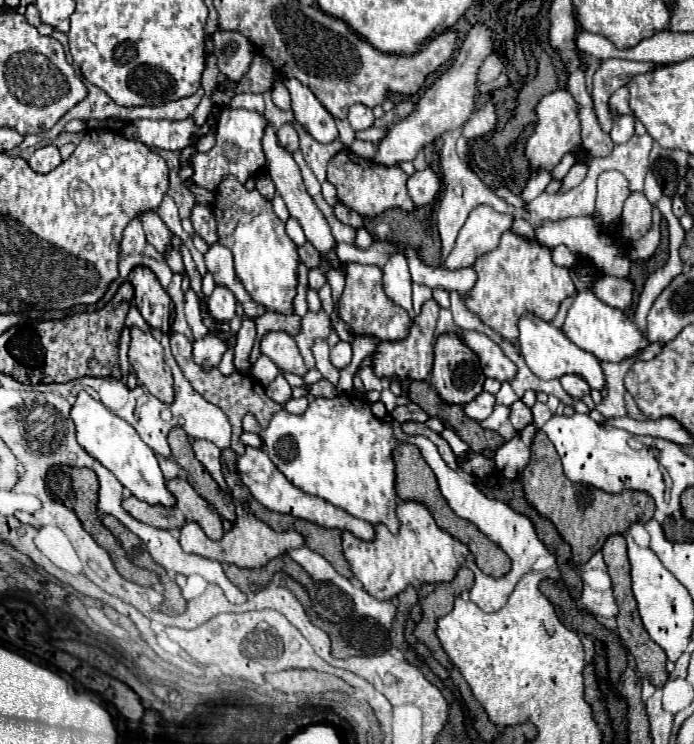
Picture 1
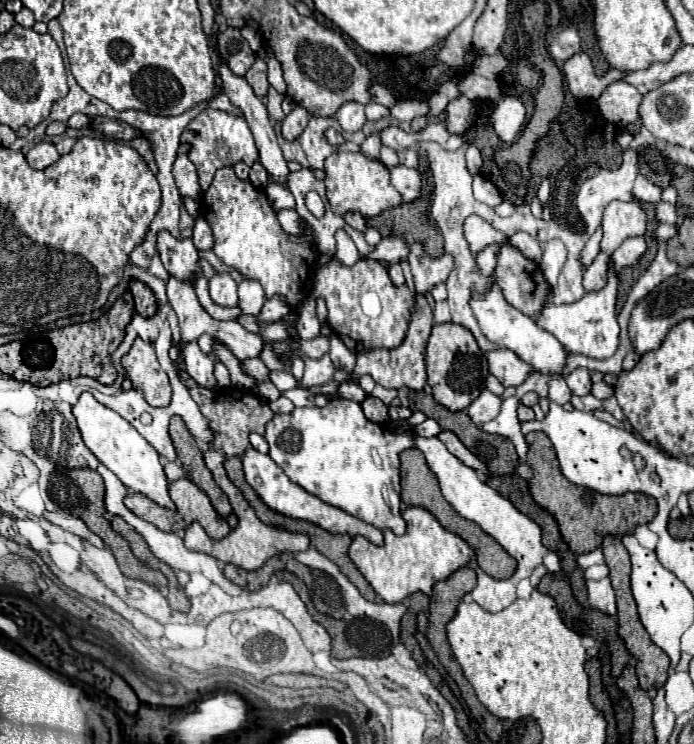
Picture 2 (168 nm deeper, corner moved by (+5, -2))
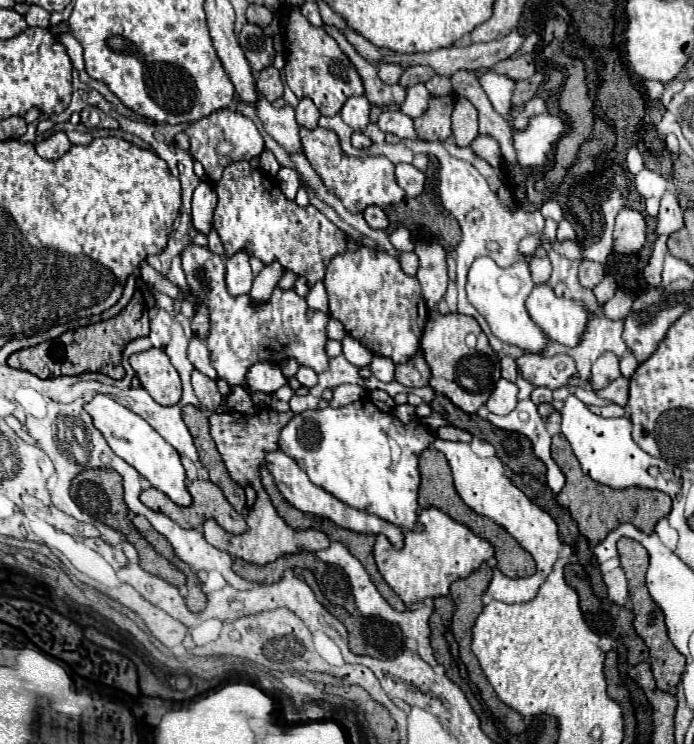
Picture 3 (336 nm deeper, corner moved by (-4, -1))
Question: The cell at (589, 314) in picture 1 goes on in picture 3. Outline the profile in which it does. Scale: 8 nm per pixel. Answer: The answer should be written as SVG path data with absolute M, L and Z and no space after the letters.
M537 285L525 301L533 323L561 345L575 347L585 331L587 319L593 317L583 303L557 297L549 285Z

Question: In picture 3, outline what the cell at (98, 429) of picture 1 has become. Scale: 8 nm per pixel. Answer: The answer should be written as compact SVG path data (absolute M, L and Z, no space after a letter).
M95 395L89 403L85 403L85 411L93 417L95 427L103 433L109 447L125 459L129 465L133 465L155 489L163 491L173 503L177 505L191 505L191 495L185 485L185 469L181 465L179 453L173 445L169 445L143 417L133 413L131 409L119 405L107 395Z

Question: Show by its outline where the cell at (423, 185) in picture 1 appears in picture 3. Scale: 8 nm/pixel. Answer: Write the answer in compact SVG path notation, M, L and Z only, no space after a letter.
M409 163L395 165L395 177L397 177L397 183L405 189L407 197L417 197L423 191L425 175L419 169L415 169L413 165L409 165Z

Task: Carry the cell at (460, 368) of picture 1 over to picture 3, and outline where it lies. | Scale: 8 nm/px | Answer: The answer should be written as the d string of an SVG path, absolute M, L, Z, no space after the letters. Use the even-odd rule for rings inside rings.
M429 311L429 319L421 337L421 351L431 371L429 385L437 393L443 393L445 397L449 397L465 413L471 413L471 415L477 413L477 409L485 405L497 381L501 379L499 357L491 349L487 335L481 331L479 323L469 315L461 315L461 313L441 315L439 311ZM469 333L477 337L475 349L469 349L465 343L465 337Z

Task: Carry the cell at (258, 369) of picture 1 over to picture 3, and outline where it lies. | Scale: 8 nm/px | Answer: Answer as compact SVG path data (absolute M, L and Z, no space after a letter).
M301 367L295 377L297 377L297 381L299 381L301 385L305 385L305 387L313 387L313 385L317 383L317 373L315 373L313 369L307 369L307 367Z

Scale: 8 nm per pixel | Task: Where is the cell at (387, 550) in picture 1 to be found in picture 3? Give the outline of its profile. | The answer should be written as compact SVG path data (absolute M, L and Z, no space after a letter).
M423 509L421 523L421 531L405 533L405 547L401 551L393 549L393 545L383 535L377 535L375 541L375 561L379 573L407 605L423 601L427 597L449 595L451 583L477 571L481 563L485 563L495 553L493 545L487 539L477 537L475 533L471 533L471 529L451 519L441 509Z

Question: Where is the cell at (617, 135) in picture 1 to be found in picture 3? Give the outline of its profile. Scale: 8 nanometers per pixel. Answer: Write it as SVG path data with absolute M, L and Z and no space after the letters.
M631 147L627 153L627 169L631 175L637 175L643 169L643 159L641 159L641 153L637 151L637 147Z

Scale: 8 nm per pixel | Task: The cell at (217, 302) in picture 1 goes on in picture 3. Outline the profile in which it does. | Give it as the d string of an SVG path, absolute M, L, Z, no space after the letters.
M239 251L231 255L227 261L227 287L231 295L245 295L251 289L253 283L253 273L249 265L249 253Z

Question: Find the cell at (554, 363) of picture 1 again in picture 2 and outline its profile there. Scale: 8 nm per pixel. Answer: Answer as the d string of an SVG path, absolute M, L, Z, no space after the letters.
M492 286L490 290L486 290L480 296L474 296L470 300L470 306L472 306L472 310L474 310L474 314L476 314L478 322L480 322L480 328L484 332L484 336L490 342L498 344L500 348L512 350L518 358L522 358L524 362L528 362L534 372L544 374L544 376L558 376L564 370L566 358L568 358L566 348L550 332L542 330L536 324L534 318L530 318L530 316L522 314L520 310L516 310L514 306L510 306L504 300L504 296L502 296L502 292L500 292L498 286Z

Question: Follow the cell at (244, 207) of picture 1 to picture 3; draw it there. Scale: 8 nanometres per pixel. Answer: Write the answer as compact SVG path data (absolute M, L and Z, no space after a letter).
M247 161L227 165L223 177L215 183L215 191L219 203L213 215L213 229L219 233L229 257L245 249L265 265L279 261L285 269L305 277L309 287L313 287L325 277L331 257L347 249L347 235L337 225L313 205L299 207L295 201L287 199L273 177L265 175L261 169L253 169Z

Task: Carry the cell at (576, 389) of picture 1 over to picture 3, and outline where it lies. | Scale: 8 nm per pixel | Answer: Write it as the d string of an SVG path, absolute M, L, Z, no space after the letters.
M603 353L603 357L599 357L591 369L589 385L593 389L603 389L611 381L615 381L619 375L621 375L619 373L619 357L615 357L613 353Z

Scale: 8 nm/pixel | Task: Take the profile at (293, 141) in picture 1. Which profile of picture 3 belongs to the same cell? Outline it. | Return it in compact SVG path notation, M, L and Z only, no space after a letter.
M301 99L299 105L295 107L295 115L297 115L297 123L301 127L307 127L307 129L315 129L317 127L317 121L321 117L319 109L315 107L315 103L311 99Z

